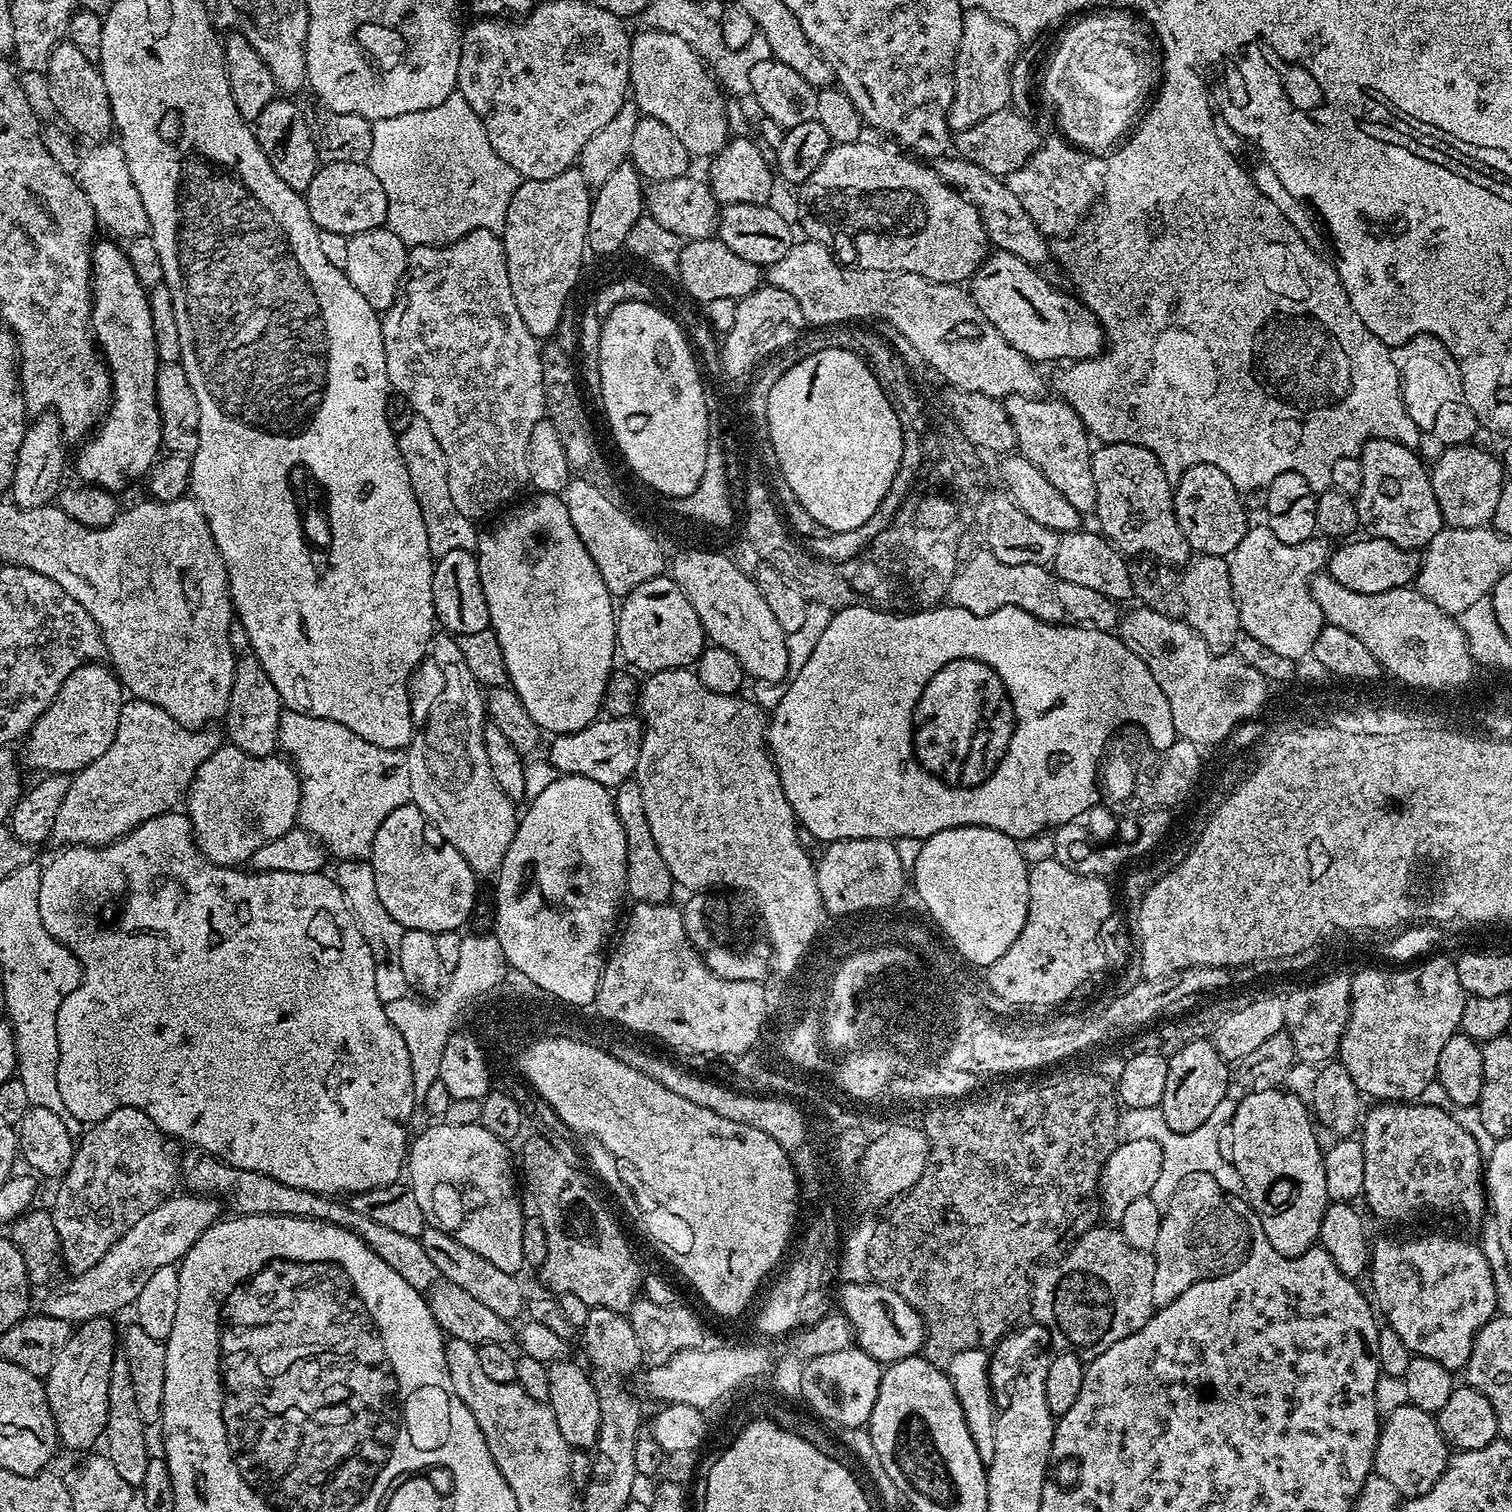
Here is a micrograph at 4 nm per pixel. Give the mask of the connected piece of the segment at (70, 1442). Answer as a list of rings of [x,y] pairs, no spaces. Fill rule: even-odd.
[[[95,1316],[75,1325],[70,1342],[62,1346],[62,1350],[54,1358],[54,1366],[50,1366],[44,1380],[46,1398],[50,1406],[50,1414],[56,1423],[56,1435],[59,1443],[68,1448],[88,1448],[104,1435],[106,1426],[106,1410],[108,1409],[108,1387],[110,1386],[110,1366],[118,1354],[118,1328],[107,1316]]]

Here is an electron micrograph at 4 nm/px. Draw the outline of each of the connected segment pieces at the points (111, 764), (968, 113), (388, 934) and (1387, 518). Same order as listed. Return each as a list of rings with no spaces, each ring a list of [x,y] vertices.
[[[125,699],[122,714],[118,718],[118,734],[114,734],[114,742],[110,742],[110,750],[102,754],[94,762],[90,762],[82,771],[75,773],[68,781],[66,798],[58,806],[58,818],[54,818],[51,843],[59,846],[87,846],[97,848],[119,840],[126,832],[138,827],[143,820],[149,820],[163,812],[173,811],[176,804],[185,799],[196,771],[214,750],[222,743],[222,736],[212,726],[203,730],[183,728],[162,706],[154,706],[145,700]]]
[[[977,8],[964,13],[964,33],[956,55],[956,85],[948,111],[948,129],[953,134],[978,126],[982,118],[998,114],[1009,107],[1012,99],[1012,69],[1017,67],[1022,41],[1006,22],[998,22],[990,14]]]
[[[342,860],[335,866],[334,883],[342,890],[346,906],[350,914],[354,914],[354,922],[358,930],[362,930],[362,938],[366,938],[366,946],[370,946],[370,954],[374,958],[374,991],[378,998],[386,1004],[409,995],[410,989],[401,969],[401,943],[405,929],[386,911],[378,886],[374,886],[371,863],[368,860]]]
[[[1386,438],[1367,440],[1358,457],[1362,468],[1362,488],[1354,500],[1359,527],[1368,536],[1394,542],[1394,546],[1409,550],[1427,548],[1434,534],[1445,527],[1434,498],[1429,469],[1426,464],[1424,468],[1416,454],[1400,442]]]

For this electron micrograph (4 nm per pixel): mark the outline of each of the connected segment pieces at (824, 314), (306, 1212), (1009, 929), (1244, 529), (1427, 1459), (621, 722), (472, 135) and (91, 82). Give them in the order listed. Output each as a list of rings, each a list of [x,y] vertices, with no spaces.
[[[807,238],[793,243],[791,250],[778,262],[767,265],[766,280],[778,290],[786,290],[786,294],[794,294],[794,302],[802,310],[805,321],[812,326],[831,326],[845,322],[868,322],[864,320],[885,320],[895,335],[906,338],[922,354],[925,365],[933,368],[948,386],[964,392],[977,391],[981,394],[1003,398],[1022,394],[1039,397],[1044,388],[1044,380],[1036,373],[1037,365],[1028,360],[978,310],[971,295],[963,287],[955,284],[939,284],[933,280],[922,278],[909,272],[883,272],[882,270],[866,270],[845,266],[832,255],[832,251],[817,240]]]
[[[196,1154],[196,1157],[186,1164],[182,1172],[182,1184],[183,1187],[184,1184],[188,1187],[185,1189],[189,1193],[205,1198],[219,1198],[221,1201],[228,1200],[233,1213],[241,1216],[293,1216],[303,1220],[321,1220],[324,1224],[350,1230],[358,1239],[366,1242],[366,1246],[370,1246],[370,1250],[374,1250],[374,1254],[378,1254],[378,1258],[382,1258],[382,1262],[386,1262],[386,1266],[390,1266],[394,1274],[402,1274],[402,1278],[410,1282],[410,1286],[414,1286],[418,1293],[427,1293],[428,1289],[441,1279],[438,1266],[434,1266],[434,1261],[427,1256],[417,1237],[397,1234],[387,1226],[374,1222],[374,1218],[357,1214],[341,1199],[319,1196],[317,1192],[286,1186],[266,1174],[235,1168],[207,1154]]]
[[[968,824],[965,828],[951,828],[934,834],[917,847],[916,853],[918,862],[910,866],[910,880],[916,883],[914,895],[917,901],[932,915],[931,923],[937,929],[952,932],[954,946],[960,948],[960,954],[969,965],[984,968],[998,962],[998,958],[1002,958],[1010,946],[1014,946],[1014,938],[1022,934],[1028,913],[1030,866],[1022,858],[1019,843],[993,828]]]
[[[1195,464],[1175,481],[1172,505],[1178,526],[1193,553],[1202,556],[1227,557],[1242,542],[1250,527],[1248,512],[1244,509],[1240,489],[1218,470],[1218,466]]]
[[[1407,1403],[1383,1417],[1371,1467],[1376,1474],[1396,1486],[1401,1497],[1411,1498],[1426,1494],[1426,1490],[1438,1482],[1449,1459],[1450,1449],[1438,1430],[1435,1415]]]
[[[636,716],[597,718],[590,726],[553,739],[548,760],[565,776],[594,778],[602,786],[614,790],[622,782],[633,779],[642,750],[644,725]]]
[[[453,94],[430,110],[377,120],[372,126],[372,137],[374,146],[370,146],[370,158],[366,163],[388,195],[387,227],[398,234],[404,244],[453,244],[479,228],[494,233],[503,229],[510,198],[518,190],[522,177],[498,158],[490,146],[490,138],[486,138],[486,126],[482,126],[478,114],[470,110],[470,102],[466,102],[464,96]]]
[[[67,38],[54,46],[46,69],[47,76],[48,100],[52,103],[53,110],[61,116],[59,119],[77,137],[85,136],[88,142],[104,142],[113,135],[112,107],[106,94],[106,82],[99,67],[93,61],[87,60],[78,50],[78,46],[71,44]]]

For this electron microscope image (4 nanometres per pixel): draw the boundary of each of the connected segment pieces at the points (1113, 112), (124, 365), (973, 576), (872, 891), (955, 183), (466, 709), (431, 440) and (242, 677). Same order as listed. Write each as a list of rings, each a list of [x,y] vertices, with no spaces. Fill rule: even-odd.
[[[1116,12],[1085,15],[1084,20],[1067,30],[1046,70],[1044,88],[1058,112],[1059,131],[1079,149],[1113,147],[1127,133],[1126,128],[1131,127],[1153,93],[1154,72],[1158,70],[1156,42],[1141,21],[1138,23],[1131,18],[1134,19],[1131,15]]]
[[[111,239],[102,240],[92,249],[92,330],[112,374],[112,402],[108,405],[108,415],[99,425],[100,436],[93,435],[77,454],[76,472],[85,480],[81,480],[85,485],[116,494],[131,480],[147,477],[161,455],[164,421],[162,409],[156,402],[156,373],[161,362],[148,292],[138,282],[138,274],[134,274],[134,266],[130,266],[127,251]]]
[[[979,551],[971,553],[969,560],[964,562],[959,573],[961,578],[956,583],[949,585],[947,599],[955,607],[970,610],[970,614],[985,616],[999,608],[1014,606],[1026,610],[1034,619],[1044,620],[1048,624],[1065,619],[1062,606],[1056,598],[1056,580],[1045,565],[1014,566],[1010,562],[1002,562],[998,558],[994,558],[992,552]]]
[[[878,838],[834,840],[823,845],[824,853],[815,861],[818,890],[832,917],[852,915],[868,905],[886,904],[905,895],[906,865],[898,858],[895,843]]]
[[[955,154],[937,159],[934,169],[942,178],[942,182],[949,184],[963,200],[970,201],[976,207],[984,223],[984,232],[999,251],[1014,254],[1022,258],[1022,262],[1033,266],[1041,266],[1040,264],[1050,260],[1049,237],[1036,229],[1030,214],[1026,214],[1026,209],[1022,207],[1020,199],[1012,193],[1010,186],[1001,177],[982,170],[982,166],[974,166],[974,162],[961,160]]]
[[[433,631],[426,654],[412,674],[410,695],[412,742],[406,749],[406,759],[410,766],[411,803],[416,804],[424,817],[442,834],[442,838],[446,838],[450,846],[454,846],[454,850],[466,858],[477,877],[495,877],[516,833],[518,808],[512,799],[502,794],[502,786],[498,786],[498,782],[494,782],[494,774],[490,774],[490,761],[486,759],[484,745],[486,696],[474,674],[470,674],[470,666],[466,666],[466,658],[462,658],[459,639],[452,633]]]
[[[413,415],[410,426],[398,433],[398,443],[406,474],[410,474],[410,486],[414,486],[414,498],[418,498],[418,510],[422,510],[422,522],[426,522],[426,542],[430,542],[433,557],[450,554],[450,550],[472,552],[478,539],[477,525],[461,514],[450,498],[446,454],[442,454],[442,446],[438,446],[426,418]]]
[[[251,654],[241,655],[237,659],[234,670],[228,713],[222,721],[227,743],[251,756],[273,755],[280,743],[278,726],[284,711],[286,709],[280,700],[278,690],[274,682],[270,682],[270,674],[262,670],[262,662],[258,662],[258,658]],[[226,731],[228,731],[228,736]]]

